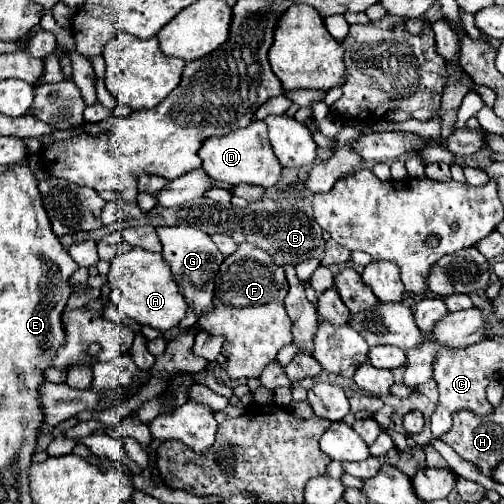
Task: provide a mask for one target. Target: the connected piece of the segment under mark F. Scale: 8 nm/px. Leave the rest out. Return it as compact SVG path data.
M240 244L234 254L224 258L220 272L216 276L216 290L214 290L214 312L204 314L198 324L202 330L210 334L222 334L226 338L222 346L222 356L226 358L226 372L232 380L248 380L248 378L258 378L262 374L262 368L266 368L282 350L284 346L292 344L290 336L290 318L284 308L284 298L286 298L286 274L282 268L274 262L270 254L264 250L252 246L252 244Z

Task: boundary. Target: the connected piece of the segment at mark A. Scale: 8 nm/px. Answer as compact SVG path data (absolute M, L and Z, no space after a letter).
M140 246L130 248L124 254L118 254L110 264L108 284L112 288L110 300L134 322L148 324L156 330L170 330L186 316L186 300L174 284L174 276L162 254L144 250Z

